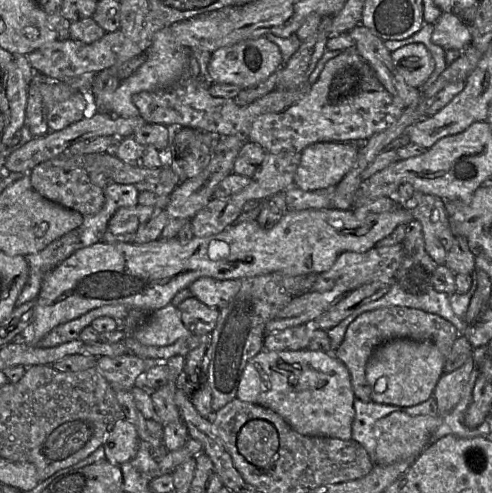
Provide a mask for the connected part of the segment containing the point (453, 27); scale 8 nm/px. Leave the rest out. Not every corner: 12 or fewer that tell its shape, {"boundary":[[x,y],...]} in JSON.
{"boundary":[[442,12],[431,41],[445,50],[464,50],[472,41],[470,24]]}

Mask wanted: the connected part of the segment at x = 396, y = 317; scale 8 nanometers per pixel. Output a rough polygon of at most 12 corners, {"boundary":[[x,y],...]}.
{"boundary":[[405,306],[366,312],[335,356],[355,398],[371,402],[366,365],[397,338],[430,341],[447,359],[457,337],[437,314]]}

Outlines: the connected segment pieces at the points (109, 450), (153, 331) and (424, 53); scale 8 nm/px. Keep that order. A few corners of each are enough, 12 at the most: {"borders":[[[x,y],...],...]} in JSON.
{"borders":[[[118,420],[103,443],[106,460],[131,461],[139,443],[135,426]],[[171,303],[150,312],[133,333],[149,346],[191,335]],[[423,43],[391,52],[404,82],[420,87],[435,63]]]}

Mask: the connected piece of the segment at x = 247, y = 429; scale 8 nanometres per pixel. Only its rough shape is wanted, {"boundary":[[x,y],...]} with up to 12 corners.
{"boundary":[[251,419],[237,434],[251,464],[272,463],[279,436],[272,423]]}

